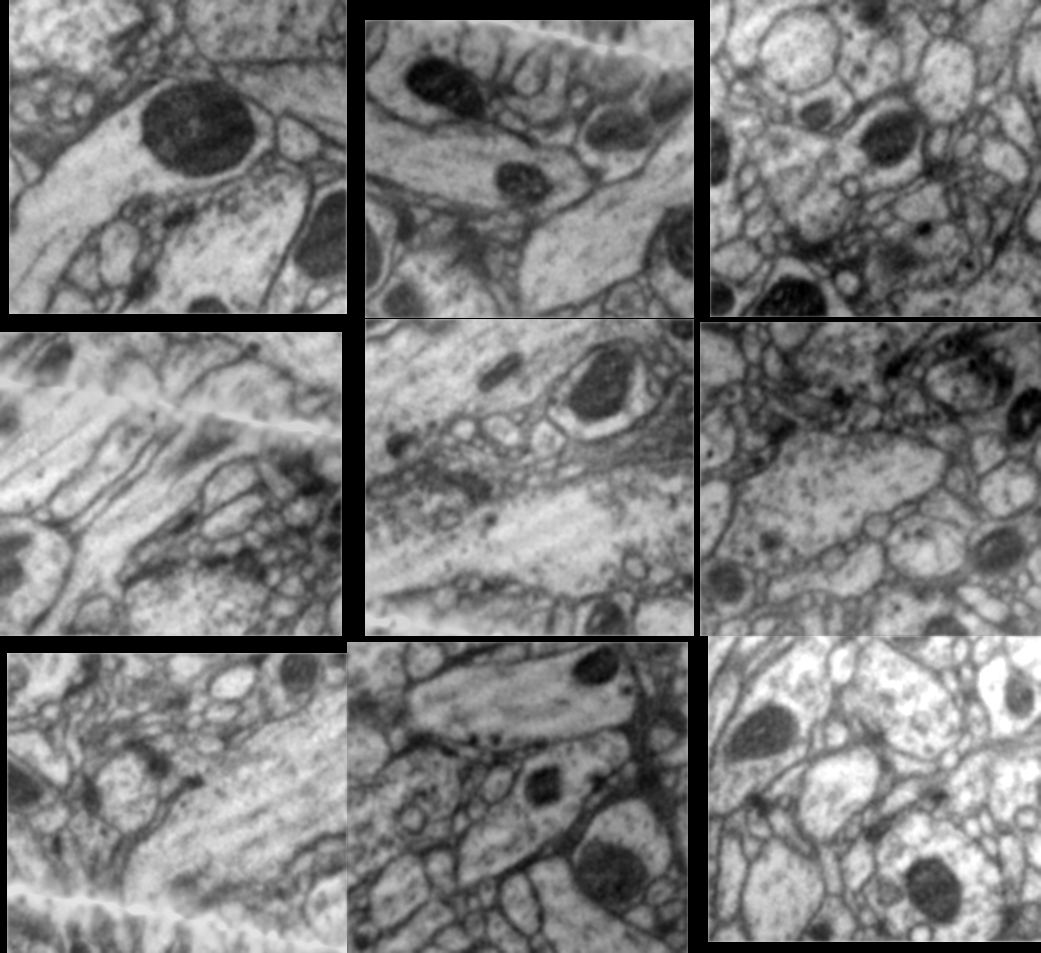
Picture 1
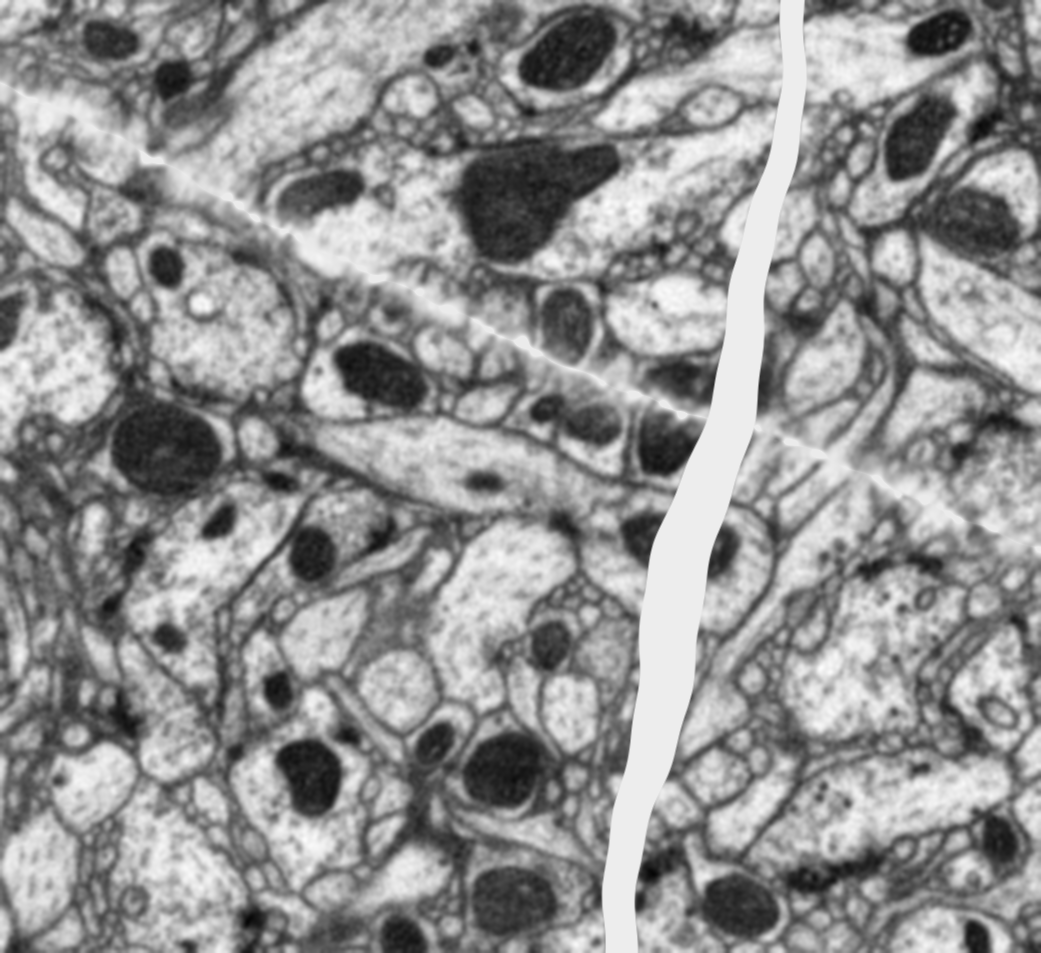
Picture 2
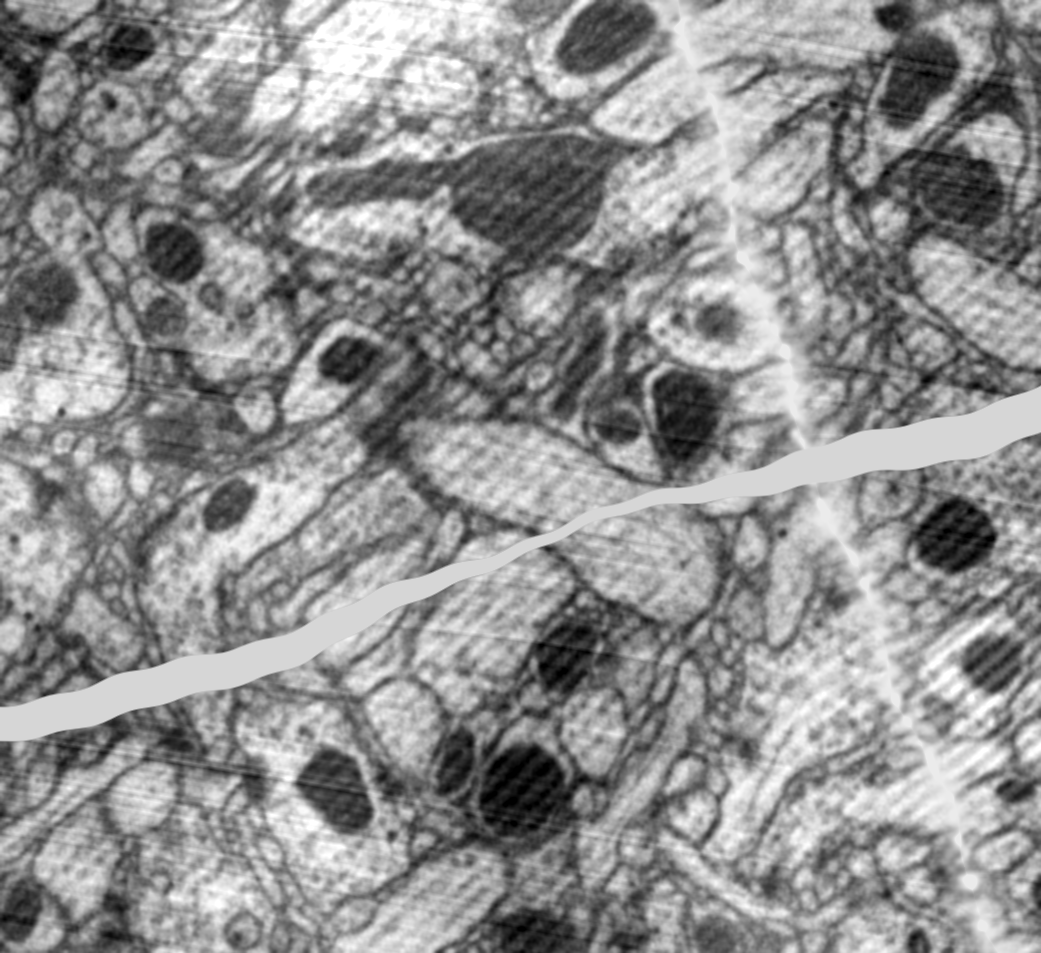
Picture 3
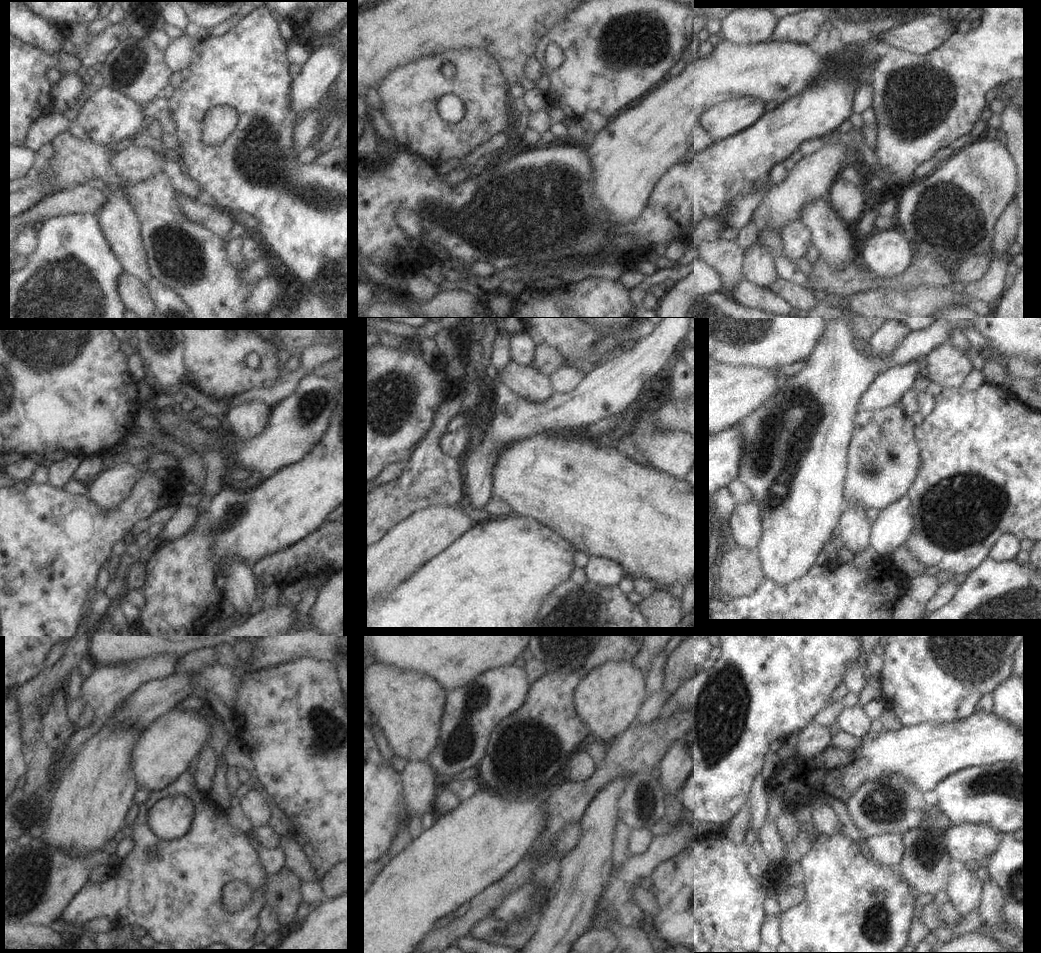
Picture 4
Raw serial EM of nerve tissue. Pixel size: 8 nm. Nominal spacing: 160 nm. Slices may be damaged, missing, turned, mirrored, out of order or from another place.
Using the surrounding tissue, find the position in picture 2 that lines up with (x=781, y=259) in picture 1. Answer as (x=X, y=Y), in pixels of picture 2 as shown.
(x=387, y=892)

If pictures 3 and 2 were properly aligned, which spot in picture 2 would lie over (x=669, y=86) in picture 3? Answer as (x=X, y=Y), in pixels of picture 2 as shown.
(x=646, y=96)

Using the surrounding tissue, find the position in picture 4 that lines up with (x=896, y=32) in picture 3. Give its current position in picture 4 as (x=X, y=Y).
(x=888, y=73)

